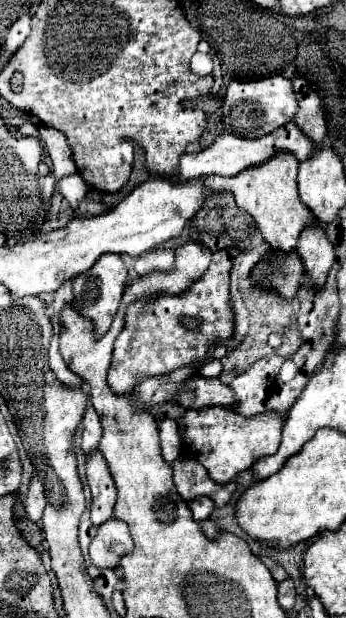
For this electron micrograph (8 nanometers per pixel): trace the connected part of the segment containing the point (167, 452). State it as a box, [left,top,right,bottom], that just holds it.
[159,419,181,463]

